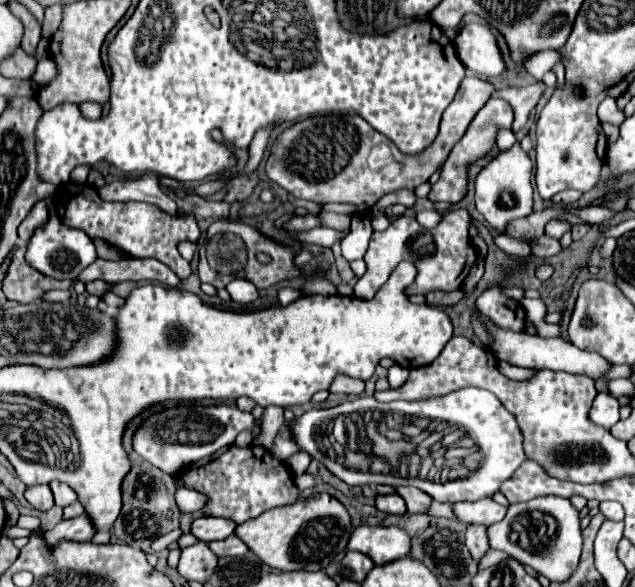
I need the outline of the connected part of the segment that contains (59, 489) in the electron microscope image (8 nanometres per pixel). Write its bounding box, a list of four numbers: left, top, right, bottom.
[50,480,76,508]

